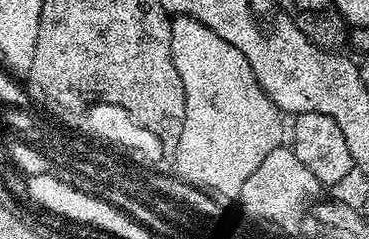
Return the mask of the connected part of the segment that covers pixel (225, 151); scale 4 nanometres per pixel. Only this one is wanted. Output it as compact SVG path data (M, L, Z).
M172 17L171 55L185 88L185 124L181 140L173 152L174 173L189 185L206 190L220 199L238 199L241 184L245 184L245 180L257 172L261 160L265 160L265 156L269 156L269 152L284 141L285 122L282 122L281 111L269 100L261 84L257 84L253 68L249 68L249 60L245 60L245 56L241 56L229 40L221 40L217 32L209 32L205 24L192 18Z

